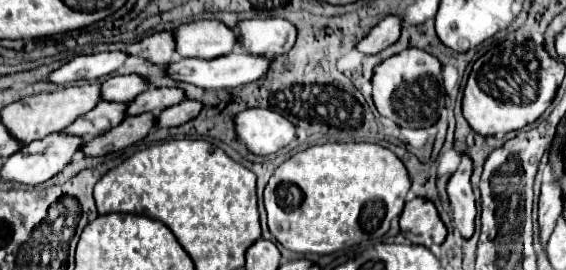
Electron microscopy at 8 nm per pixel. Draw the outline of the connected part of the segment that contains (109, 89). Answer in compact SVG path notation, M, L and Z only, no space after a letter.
M115 75L103 83L103 99L105 101L133 101L139 93L147 89L147 79L141 75Z

